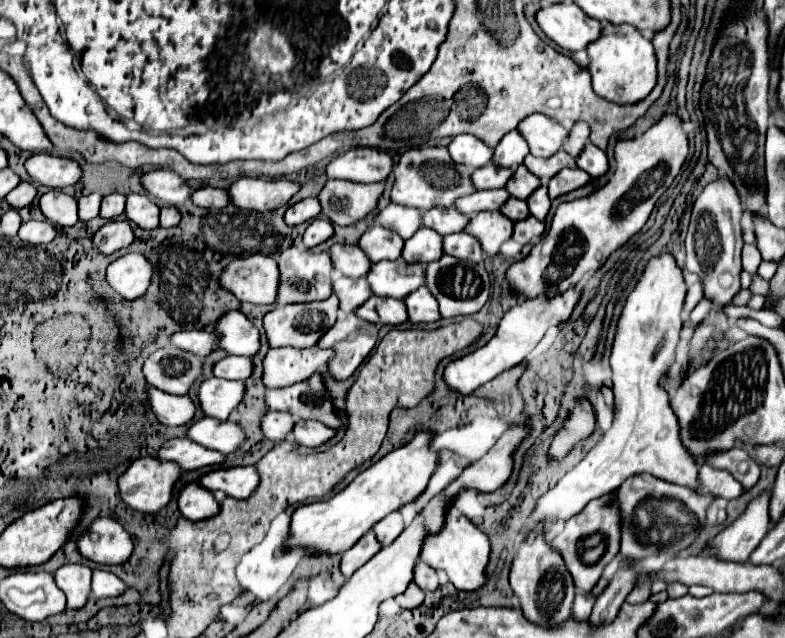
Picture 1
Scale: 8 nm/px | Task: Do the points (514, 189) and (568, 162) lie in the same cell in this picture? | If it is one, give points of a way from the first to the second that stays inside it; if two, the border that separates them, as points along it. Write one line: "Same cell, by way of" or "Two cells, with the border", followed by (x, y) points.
Two cells, with the border (523, 165), (525, 165), (529, 169), (529, 172), (532, 172), (535, 176), (537, 176), (537, 178), (540, 178), (542, 181), (544, 181), (545, 185)

